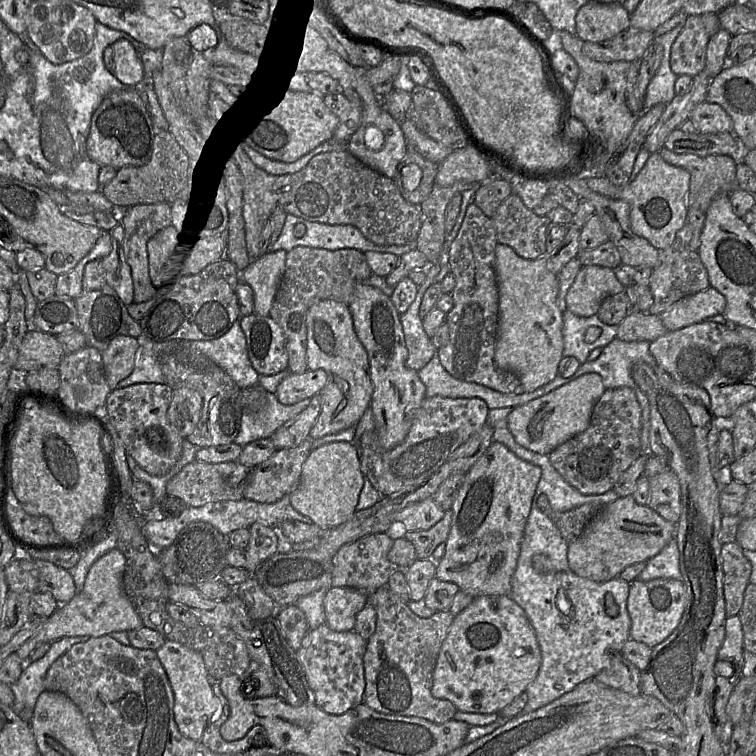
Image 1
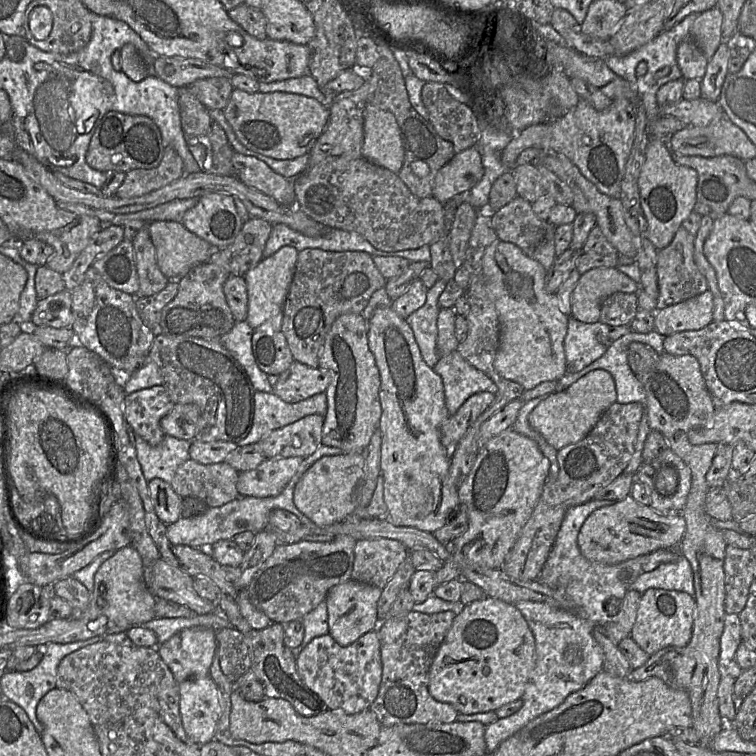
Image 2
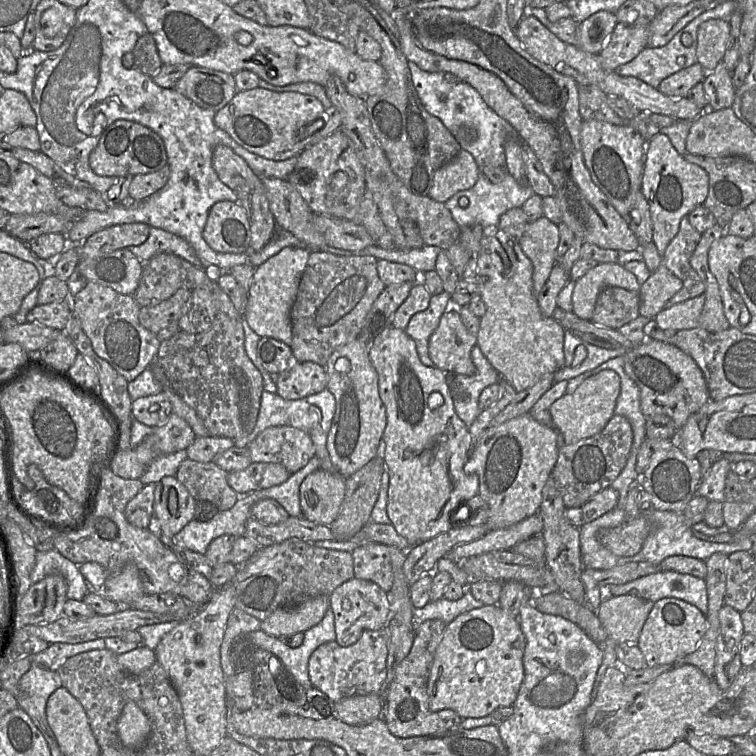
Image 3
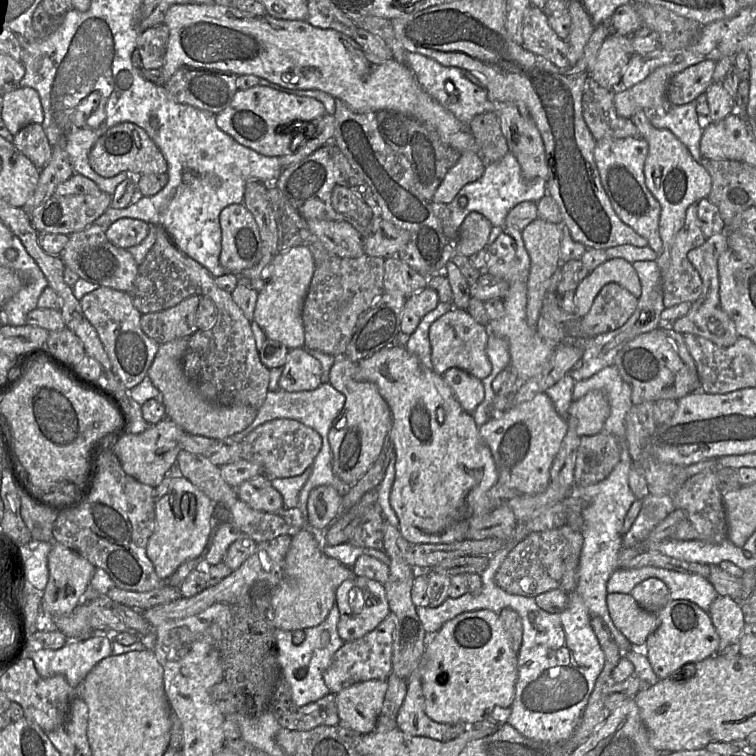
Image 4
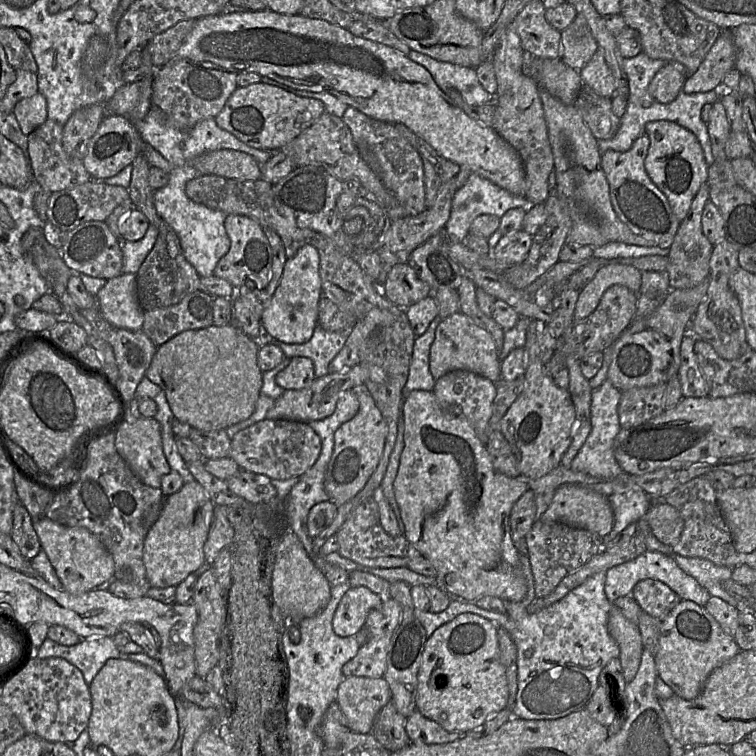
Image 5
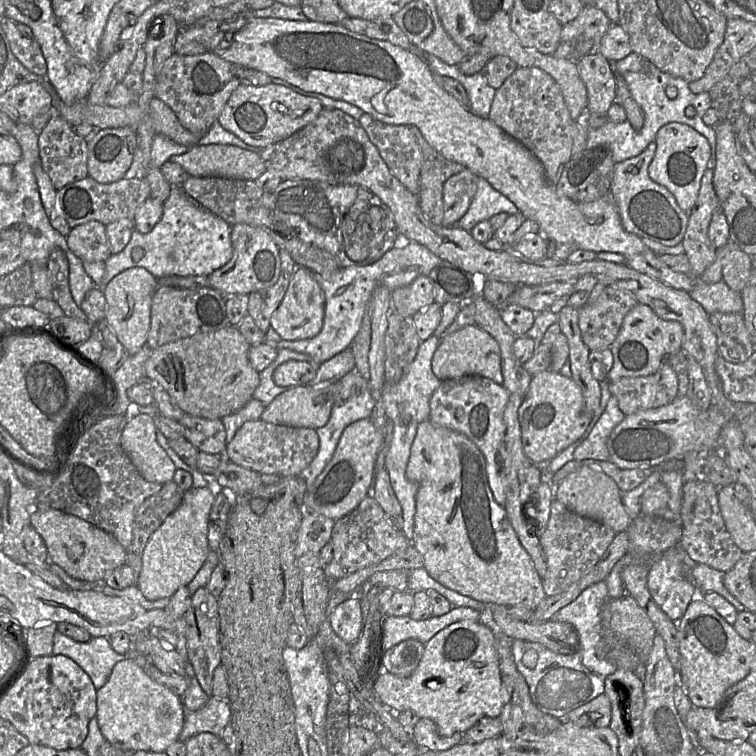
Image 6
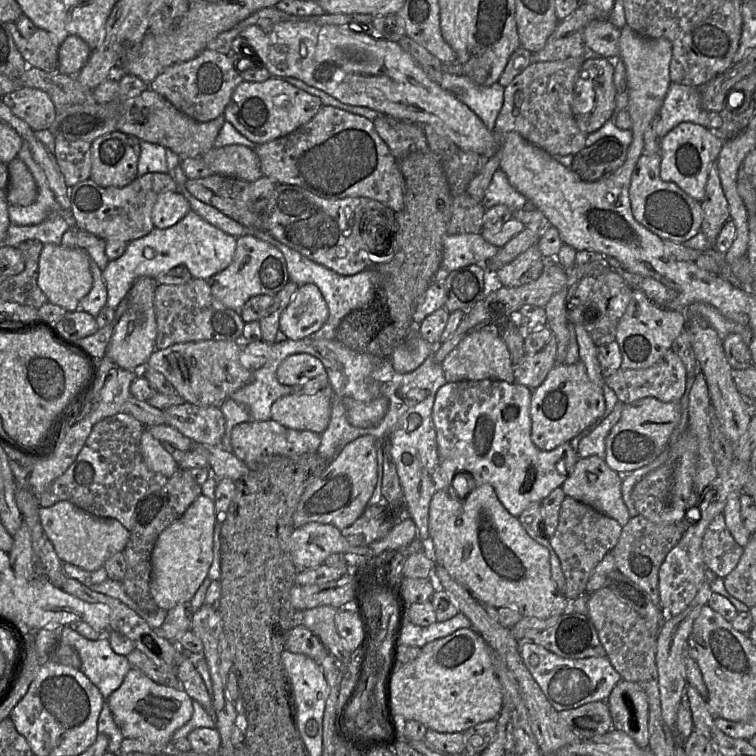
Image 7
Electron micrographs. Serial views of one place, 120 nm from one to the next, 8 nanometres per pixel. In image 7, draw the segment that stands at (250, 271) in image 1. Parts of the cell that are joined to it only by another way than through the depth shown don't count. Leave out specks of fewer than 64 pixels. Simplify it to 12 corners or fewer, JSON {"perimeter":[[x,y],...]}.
{"perimeter":[[312,283],[299,286],[281,314],[290,340],[310,337],[328,318]]}

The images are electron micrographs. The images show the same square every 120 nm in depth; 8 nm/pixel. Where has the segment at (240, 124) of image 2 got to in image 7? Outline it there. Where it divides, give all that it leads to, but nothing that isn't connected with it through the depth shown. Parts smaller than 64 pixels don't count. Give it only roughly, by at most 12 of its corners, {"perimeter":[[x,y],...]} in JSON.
{"perimeter":[[283,78],[242,81],[224,118],[256,145],[323,106]]}

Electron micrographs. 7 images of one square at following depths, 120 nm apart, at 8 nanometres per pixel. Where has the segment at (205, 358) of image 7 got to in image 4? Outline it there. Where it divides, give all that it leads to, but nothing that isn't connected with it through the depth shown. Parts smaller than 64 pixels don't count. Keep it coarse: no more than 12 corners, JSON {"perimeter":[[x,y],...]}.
{"perimeter":[[188,337],[160,344],[147,376],[166,417],[221,440],[257,415],[203,397],[185,375]]}

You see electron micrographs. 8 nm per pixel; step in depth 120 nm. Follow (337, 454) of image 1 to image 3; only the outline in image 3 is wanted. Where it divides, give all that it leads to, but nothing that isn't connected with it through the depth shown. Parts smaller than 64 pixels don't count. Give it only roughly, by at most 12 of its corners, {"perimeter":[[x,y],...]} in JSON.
{"perimeter":[[319,468],[299,488],[303,517],[331,525],[346,477]]}

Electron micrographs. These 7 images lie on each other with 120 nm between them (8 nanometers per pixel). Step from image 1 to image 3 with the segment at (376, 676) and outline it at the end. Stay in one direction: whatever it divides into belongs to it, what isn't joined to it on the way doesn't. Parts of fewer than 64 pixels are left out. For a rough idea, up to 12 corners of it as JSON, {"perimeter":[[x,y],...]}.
{"perimeter":[[416,623],[395,668],[381,718],[396,737],[459,727],[428,707],[430,668],[447,624]]}

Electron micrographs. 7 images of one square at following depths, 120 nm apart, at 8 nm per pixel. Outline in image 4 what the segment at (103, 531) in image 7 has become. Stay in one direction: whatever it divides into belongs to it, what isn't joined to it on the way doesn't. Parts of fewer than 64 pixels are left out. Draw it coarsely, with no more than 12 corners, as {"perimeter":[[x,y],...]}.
{"perimeter":[[53,542],[43,616],[63,616],[81,602],[96,567]]}

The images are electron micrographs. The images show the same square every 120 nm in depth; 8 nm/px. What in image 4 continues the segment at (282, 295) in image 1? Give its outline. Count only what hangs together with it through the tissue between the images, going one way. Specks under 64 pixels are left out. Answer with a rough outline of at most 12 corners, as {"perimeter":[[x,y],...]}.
{"perimeter":[[385,258],[315,264],[304,348],[344,355],[384,293]]}

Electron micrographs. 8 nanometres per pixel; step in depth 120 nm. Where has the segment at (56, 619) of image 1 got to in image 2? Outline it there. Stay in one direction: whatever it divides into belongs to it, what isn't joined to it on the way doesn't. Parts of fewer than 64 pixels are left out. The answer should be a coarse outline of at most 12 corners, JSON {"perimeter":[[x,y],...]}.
{"perimeter":[[121,548],[99,567],[82,620],[120,628],[156,618],[138,551]]}

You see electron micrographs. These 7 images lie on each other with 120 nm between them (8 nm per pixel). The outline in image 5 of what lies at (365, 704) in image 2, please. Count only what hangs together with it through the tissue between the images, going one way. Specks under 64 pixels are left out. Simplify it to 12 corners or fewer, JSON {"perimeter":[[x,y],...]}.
{"perimeter":[[384,597],[364,625],[368,640],[345,678],[384,676],[401,605]]}

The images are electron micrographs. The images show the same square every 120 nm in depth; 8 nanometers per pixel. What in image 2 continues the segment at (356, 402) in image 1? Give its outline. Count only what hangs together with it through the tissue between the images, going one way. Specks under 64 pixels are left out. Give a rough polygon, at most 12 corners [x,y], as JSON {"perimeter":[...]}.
{"perimeter":[[342,314],[319,356],[331,375],[321,443],[361,453],[382,414],[367,320]]}

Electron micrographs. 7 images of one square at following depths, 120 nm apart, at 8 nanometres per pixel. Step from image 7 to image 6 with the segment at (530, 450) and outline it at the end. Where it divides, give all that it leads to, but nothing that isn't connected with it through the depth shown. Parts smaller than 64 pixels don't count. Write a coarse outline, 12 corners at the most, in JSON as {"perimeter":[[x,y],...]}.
{"perimeter":[[489,378],[444,380],[430,421],[467,436],[483,453],[504,507],[499,454],[508,392]]}

